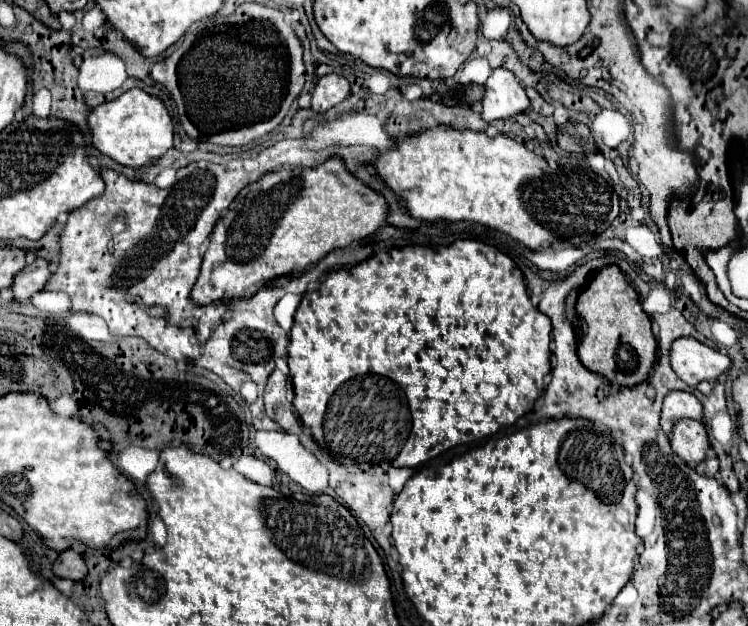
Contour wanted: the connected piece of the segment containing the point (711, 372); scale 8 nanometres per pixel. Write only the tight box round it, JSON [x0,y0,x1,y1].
[669,337,731,387]

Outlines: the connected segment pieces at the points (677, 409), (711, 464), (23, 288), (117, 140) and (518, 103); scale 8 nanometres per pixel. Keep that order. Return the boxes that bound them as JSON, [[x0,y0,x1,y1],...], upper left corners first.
[[661,391,703,435],[695,457,719,477],[11,259,51,303],[87,89,173,167],[481,67,529,123]]

